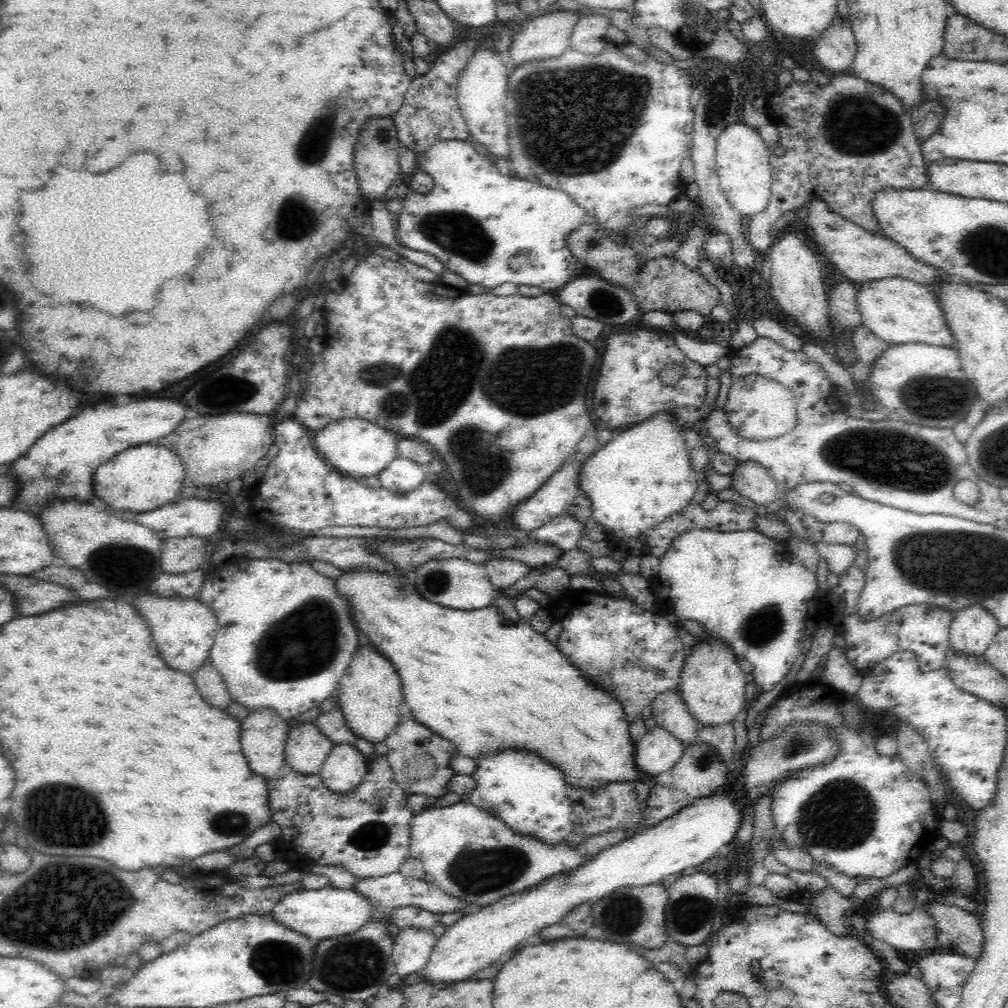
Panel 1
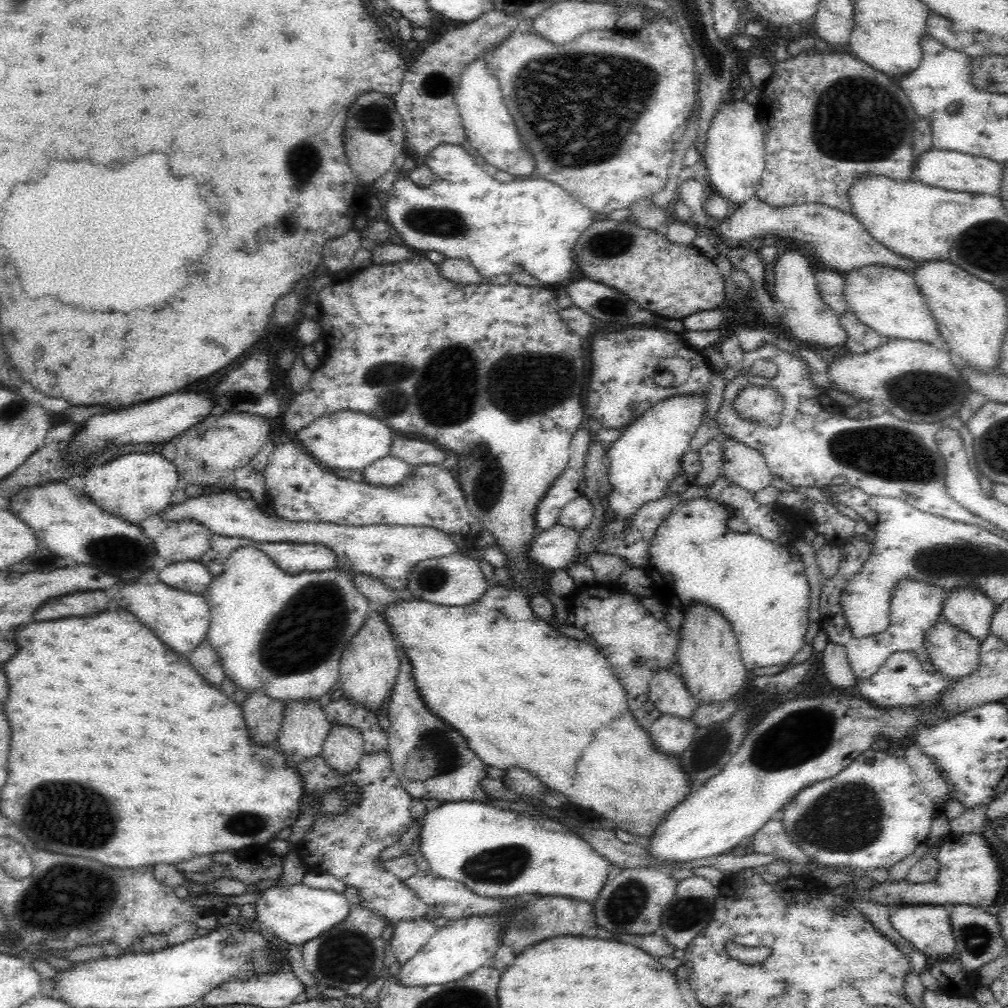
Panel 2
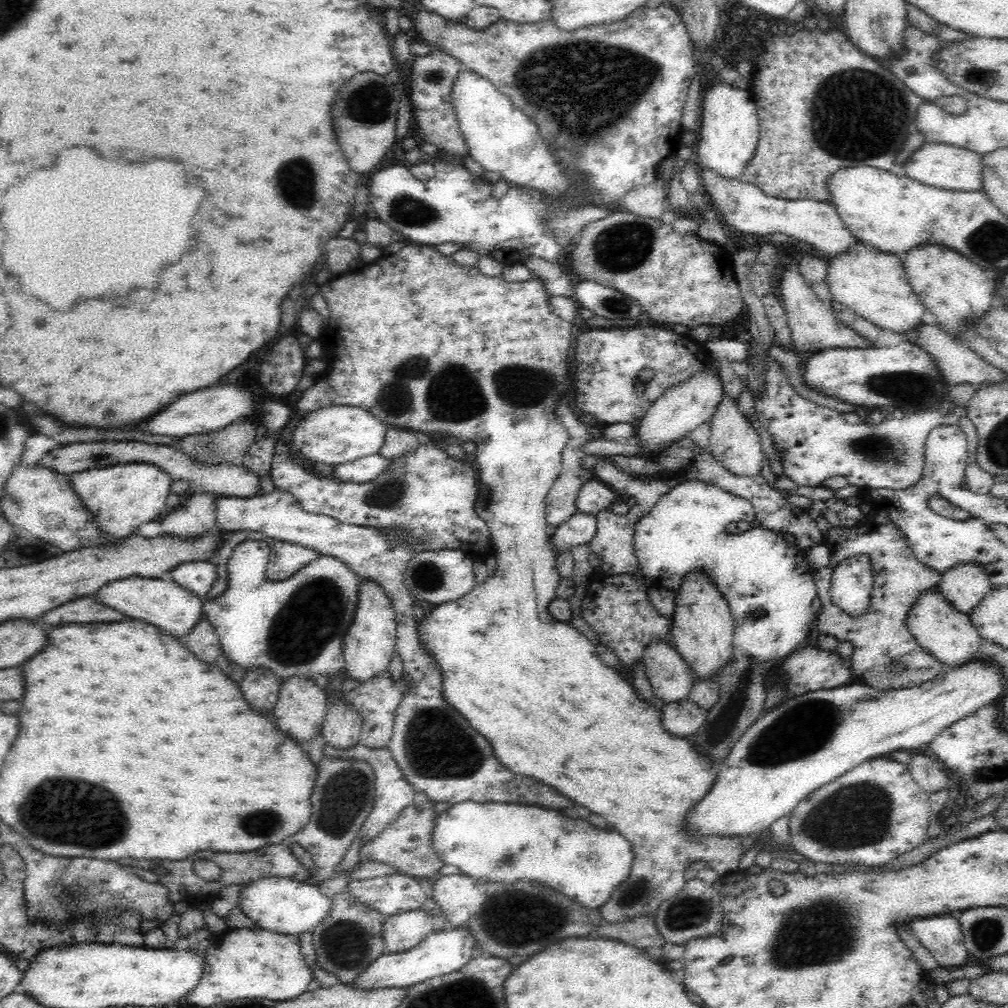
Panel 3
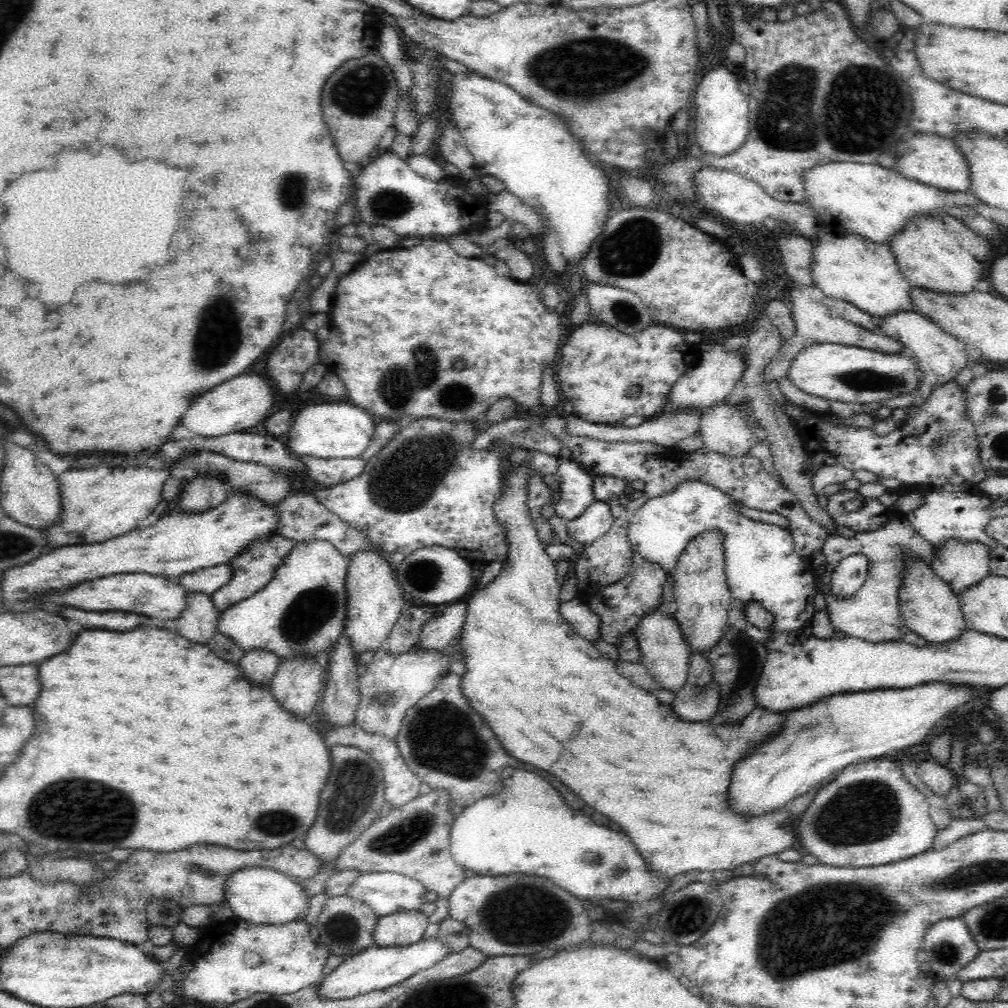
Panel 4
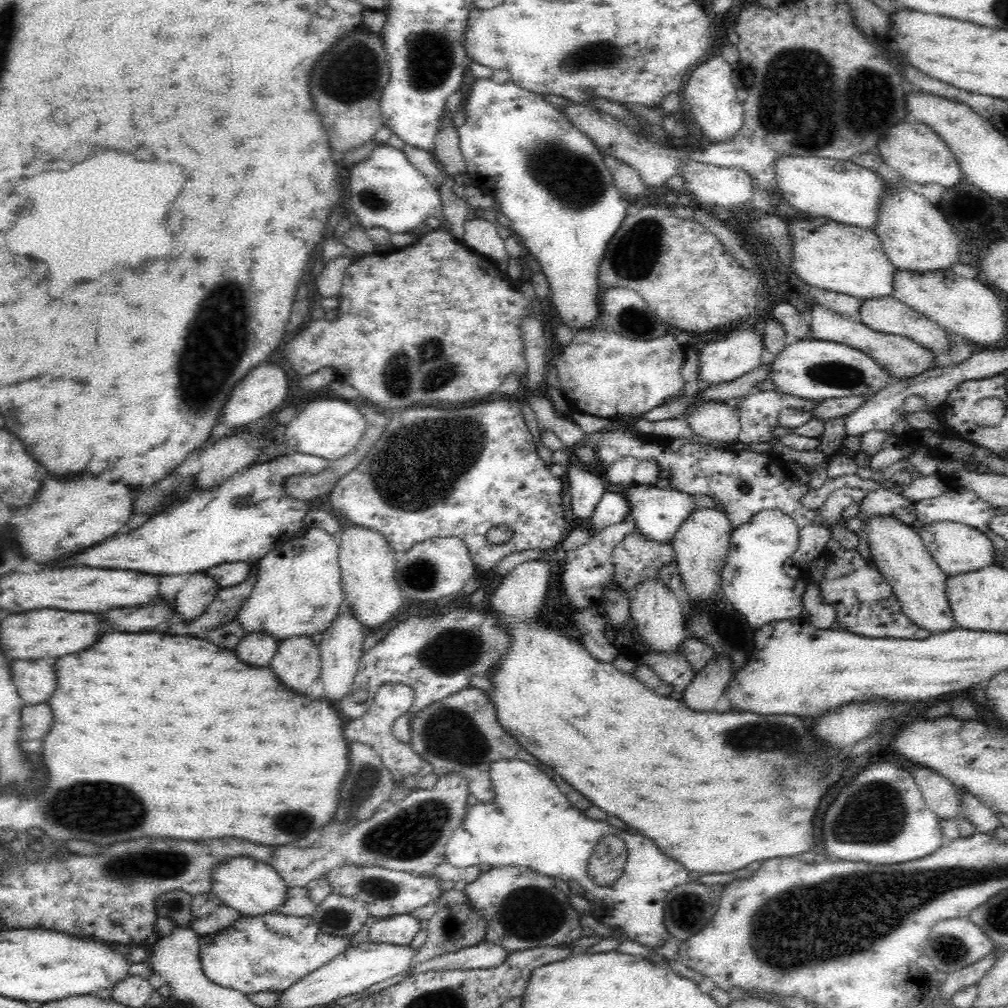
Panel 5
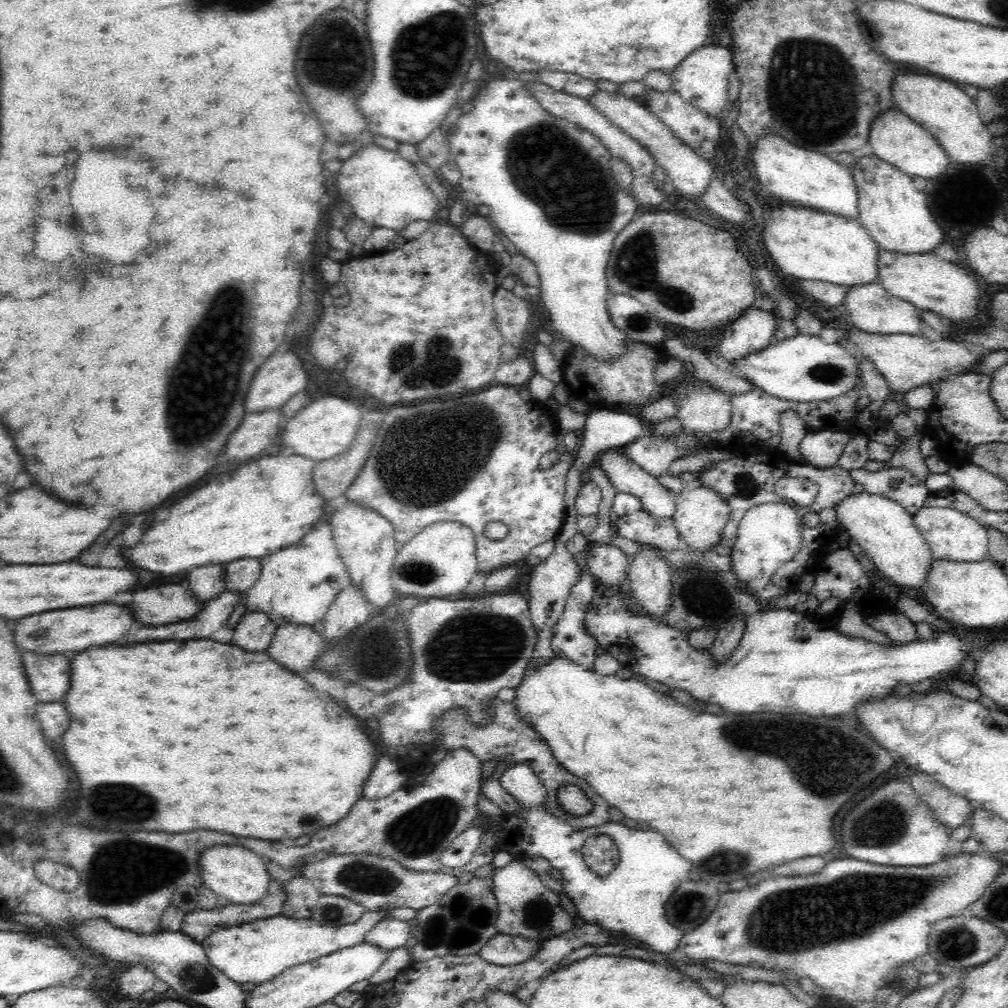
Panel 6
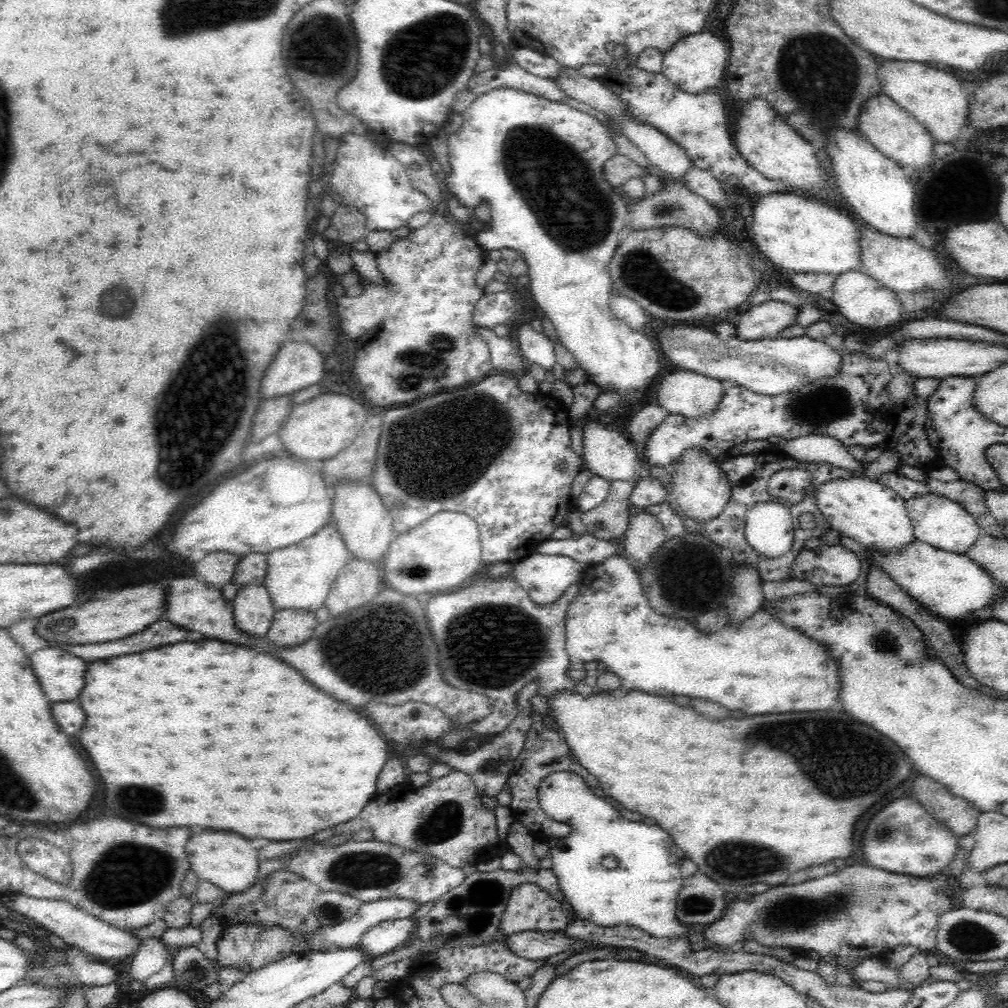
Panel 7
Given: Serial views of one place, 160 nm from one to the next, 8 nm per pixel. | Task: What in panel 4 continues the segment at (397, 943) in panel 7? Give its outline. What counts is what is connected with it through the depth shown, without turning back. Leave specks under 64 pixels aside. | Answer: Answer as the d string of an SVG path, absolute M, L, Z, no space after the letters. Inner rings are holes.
M421 910L396 911L379 917L373 935L378 947L406 946L424 938L431 923Z

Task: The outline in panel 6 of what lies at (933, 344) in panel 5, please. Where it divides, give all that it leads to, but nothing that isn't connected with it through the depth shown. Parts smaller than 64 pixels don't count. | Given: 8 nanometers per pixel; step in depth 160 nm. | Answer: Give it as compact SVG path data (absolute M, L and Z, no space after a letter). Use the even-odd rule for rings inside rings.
M879 282L851 286L843 304L850 312L853 326L870 334L912 334L923 336L922 311L912 303L892 296Z

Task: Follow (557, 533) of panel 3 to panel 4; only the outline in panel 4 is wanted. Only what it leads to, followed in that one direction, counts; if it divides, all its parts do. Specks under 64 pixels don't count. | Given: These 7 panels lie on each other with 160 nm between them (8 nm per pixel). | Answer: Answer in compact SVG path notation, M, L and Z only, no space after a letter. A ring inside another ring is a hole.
M594 502L578 516L569 520L566 529L570 537L585 545L604 536L612 526L610 505L605 502Z

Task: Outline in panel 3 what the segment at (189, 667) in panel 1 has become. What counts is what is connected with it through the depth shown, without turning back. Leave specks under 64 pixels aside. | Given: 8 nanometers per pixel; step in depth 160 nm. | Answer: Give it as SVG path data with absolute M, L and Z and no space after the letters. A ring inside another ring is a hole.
M136 577L110 582L106 588L102 588L96 594L96 598L98 598L98 602L102 602L118 612L124 612L124 614L144 620L144 622L150 622L158 630L177 639L184 638L192 632L194 626L204 617L204 600L166 577Z

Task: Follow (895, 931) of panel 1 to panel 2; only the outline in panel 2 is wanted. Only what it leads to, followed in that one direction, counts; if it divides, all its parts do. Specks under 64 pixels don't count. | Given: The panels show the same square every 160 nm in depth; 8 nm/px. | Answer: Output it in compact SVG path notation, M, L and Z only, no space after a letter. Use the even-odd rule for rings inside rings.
M906 904L890 908L888 921L894 930L910 942L913 948L923 952L928 959L949 958L955 956L956 943L952 936L952 925L948 917L948 908L936 904Z

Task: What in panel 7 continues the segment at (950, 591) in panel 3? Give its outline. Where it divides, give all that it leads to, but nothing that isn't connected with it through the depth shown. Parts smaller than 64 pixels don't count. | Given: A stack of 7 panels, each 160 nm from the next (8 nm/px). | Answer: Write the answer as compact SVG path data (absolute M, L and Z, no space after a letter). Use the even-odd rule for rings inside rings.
M928 493L908 499L905 501L905 507L912 519L917 540L928 543L936 549L965 554L981 535L981 528L976 519L960 503L952 499Z

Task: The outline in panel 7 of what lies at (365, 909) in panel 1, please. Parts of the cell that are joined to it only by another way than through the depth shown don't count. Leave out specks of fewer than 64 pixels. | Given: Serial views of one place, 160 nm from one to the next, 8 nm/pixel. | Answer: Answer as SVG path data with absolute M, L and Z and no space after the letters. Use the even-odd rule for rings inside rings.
M206 830L202 834L194 834L190 842L185 844L185 853L190 862L191 871L199 879L204 879L228 894L243 893L256 884L258 880L259 864L261 860L258 850L252 848L250 840L240 834L228 832L214 832Z

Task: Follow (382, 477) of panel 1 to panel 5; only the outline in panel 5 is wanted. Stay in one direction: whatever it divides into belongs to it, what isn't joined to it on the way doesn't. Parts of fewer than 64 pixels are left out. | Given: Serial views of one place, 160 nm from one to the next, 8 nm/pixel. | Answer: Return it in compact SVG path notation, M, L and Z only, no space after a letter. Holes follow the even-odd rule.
M296 451L281 458L269 460L262 464L252 464L244 473L232 475L222 484L207 491L195 489L190 497L180 498L160 514L152 516L140 528L122 534L118 538L110 538L94 548L82 550L78 556L72 556L62 562L54 562L50 566L92 566L92 568L118 568L118 570L138 570L138 572L154 575L179 575L204 572L206 569L227 562L255 562L279 547L285 540L292 538L302 528L302 518L310 508L309 502L292 499L282 489L282 480L292 474L316 475L331 465L330 460L312 454Z

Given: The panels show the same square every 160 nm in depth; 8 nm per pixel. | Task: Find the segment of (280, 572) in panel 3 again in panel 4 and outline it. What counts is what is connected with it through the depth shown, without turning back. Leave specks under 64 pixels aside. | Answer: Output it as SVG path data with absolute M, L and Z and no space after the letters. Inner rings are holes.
M274 535L272 538L262 538L262 540L256 538L250 544L246 544L242 548L242 552L238 556L230 558L230 562L227 563L230 565L230 569L232 569L232 578L211 595L211 600L216 610L223 612L230 606L244 601L247 597L252 596L252 594L256 594L258 590L262 590L266 583L272 580L275 570L288 554L291 553L296 543L296 541L289 538Z

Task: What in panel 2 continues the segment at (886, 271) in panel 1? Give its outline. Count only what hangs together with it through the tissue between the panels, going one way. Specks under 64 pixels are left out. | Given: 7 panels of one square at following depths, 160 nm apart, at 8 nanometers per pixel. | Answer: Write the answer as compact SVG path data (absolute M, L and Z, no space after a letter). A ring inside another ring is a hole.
M756 197L748 199L740 206L734 206L733 211L720 224L719 230L725 241L733 246L753 237L768 239L770 234L784 238L788 236L800 242L810 242L812 252L816 252L822 260L820 266L826 266L842 275L864 266L896 268L912 275L919 265L874 240L853 214L823 204L800 203L798 206L774 207Z

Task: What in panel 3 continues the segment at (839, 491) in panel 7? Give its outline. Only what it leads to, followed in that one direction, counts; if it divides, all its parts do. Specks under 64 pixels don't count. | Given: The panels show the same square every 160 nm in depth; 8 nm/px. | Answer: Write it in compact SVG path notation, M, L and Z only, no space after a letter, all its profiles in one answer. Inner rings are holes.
M934 587L920 595L920 600L912 606L908 613L908 629L917 643L936 658L945 668L960 668L972 661L979 646L984 642L978 630L972 625L971 618L951 606L942 595L939 588Z

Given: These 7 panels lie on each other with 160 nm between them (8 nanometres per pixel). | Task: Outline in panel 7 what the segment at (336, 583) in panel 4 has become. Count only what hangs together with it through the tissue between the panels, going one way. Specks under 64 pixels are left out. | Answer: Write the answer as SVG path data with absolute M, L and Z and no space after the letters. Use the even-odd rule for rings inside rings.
M332 524L324 525L318 528L316 532L297 542L295 545L290 545L281 549L273 550L266 553L266 576L263 580L264 587L270 595L270 599L275 612L280 610L302 610L303 612L315 613L325 606L325 601L330 593L332 583L336 580L340 569L351 560L351 554L340 533Z

